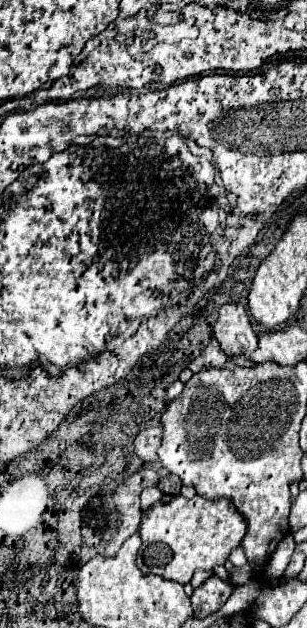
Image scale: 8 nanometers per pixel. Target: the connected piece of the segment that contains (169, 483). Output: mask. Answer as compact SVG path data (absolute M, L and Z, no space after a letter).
M167 475L167 477L159 479L157 487L161 489L163 495L173 497L173 495L179 495L179 491L181 491L181 479L177 475Z

